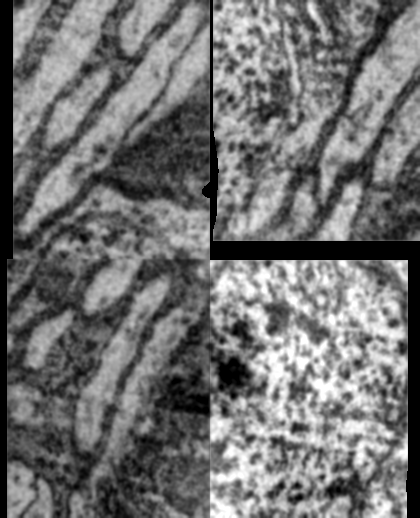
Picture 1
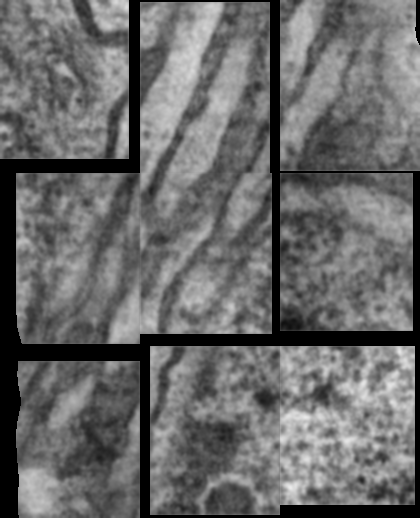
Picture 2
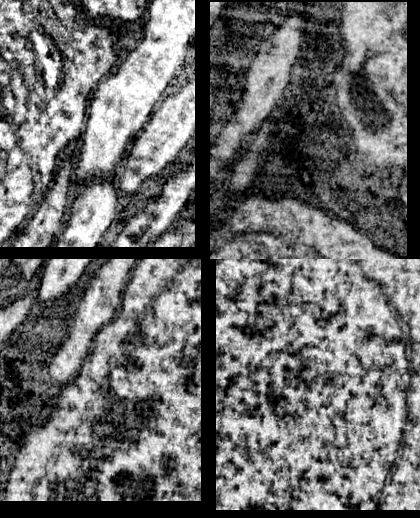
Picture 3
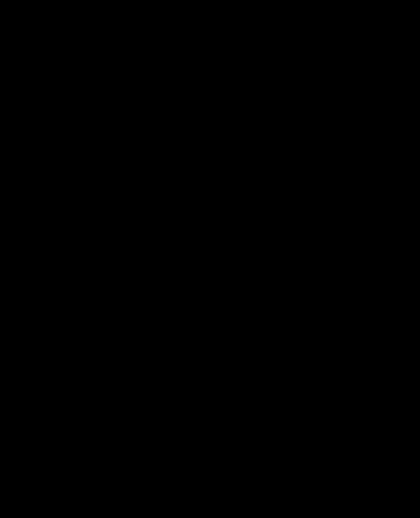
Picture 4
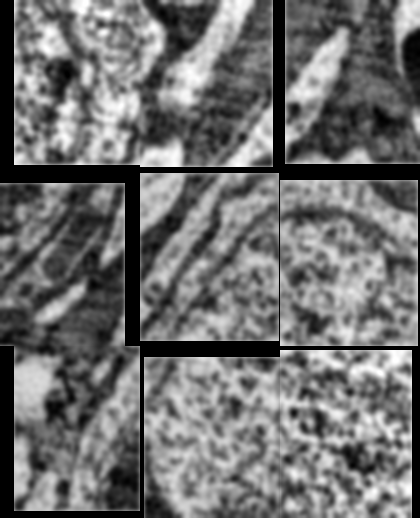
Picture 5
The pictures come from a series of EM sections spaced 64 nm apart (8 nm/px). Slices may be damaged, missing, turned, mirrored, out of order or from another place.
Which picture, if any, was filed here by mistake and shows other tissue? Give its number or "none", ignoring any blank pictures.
none

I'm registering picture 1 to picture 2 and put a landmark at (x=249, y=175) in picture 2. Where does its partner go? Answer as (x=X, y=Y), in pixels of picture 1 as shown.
(x=68, y=160)

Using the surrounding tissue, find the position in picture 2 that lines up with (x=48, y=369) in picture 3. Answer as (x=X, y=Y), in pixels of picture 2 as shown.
(x=128, y=427)

